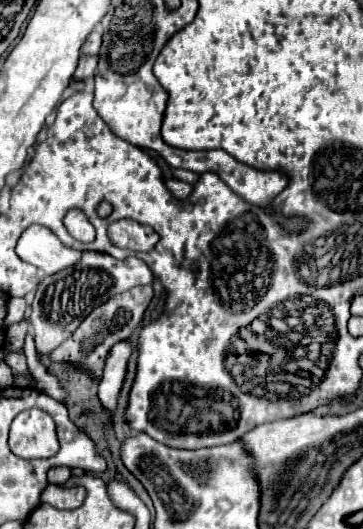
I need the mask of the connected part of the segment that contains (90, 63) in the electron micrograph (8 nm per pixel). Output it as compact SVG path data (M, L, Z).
M81 55L73 79L75 79L75 81L89 81L89 79L95 75L95 67L97 67L97 57Z

